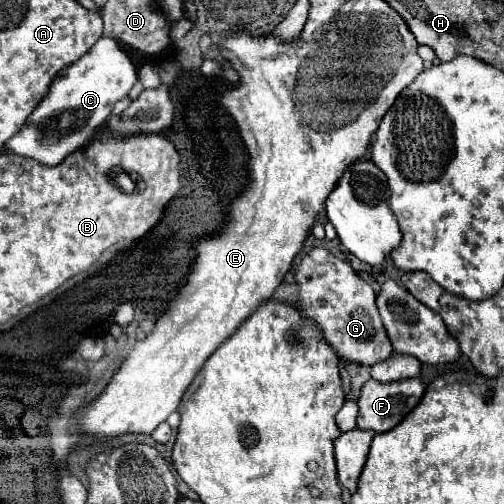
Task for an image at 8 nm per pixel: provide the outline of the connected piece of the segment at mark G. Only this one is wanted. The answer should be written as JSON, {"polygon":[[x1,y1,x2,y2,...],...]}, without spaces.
{"polygon":[[313,249,309,255,305,255,295,277,301,291,299,311,303,319,311,319,323,329,327,341,341,359,361,365,375,365,393,353,376,306,375,292,367,281,363,281,351,269,351,265,347,265,347,261,333,257,325,249]]}

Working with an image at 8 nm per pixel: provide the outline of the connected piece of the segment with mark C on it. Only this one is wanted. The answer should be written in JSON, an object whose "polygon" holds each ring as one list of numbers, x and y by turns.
{"polygon":[[101,37,75,65,61,71,47,97,27,117,27,125,7,141,7,151,41,161,43,165,57,165,75,149,85,147,93,131,107,121,113,105,127,97,137,81,137,69,127,53,109,37]]}

